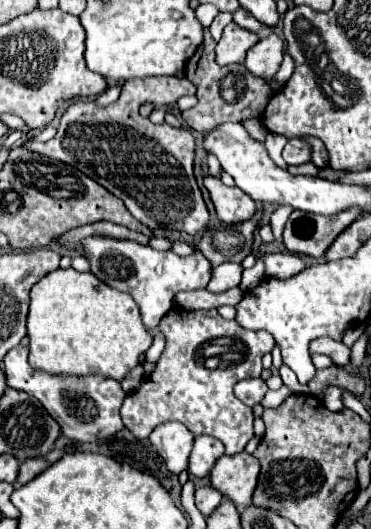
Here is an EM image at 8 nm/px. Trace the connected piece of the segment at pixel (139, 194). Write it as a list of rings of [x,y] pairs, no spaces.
[[[130,78],[124,82],[116,102],[108,106],[98,106],[94,98],[74,102],[62,114],[58,134],[52,140],[24,146],[54,160],[62,160],[94,178],[120,198],[128,212],[150,230],[172,228],[194,236],[208,224],[208,210],[192,174],[194,136],[186,128],[152,124],[138,112],[142,102],[174,104],[180,96],[194,92],[194,86],[186,78]]]

